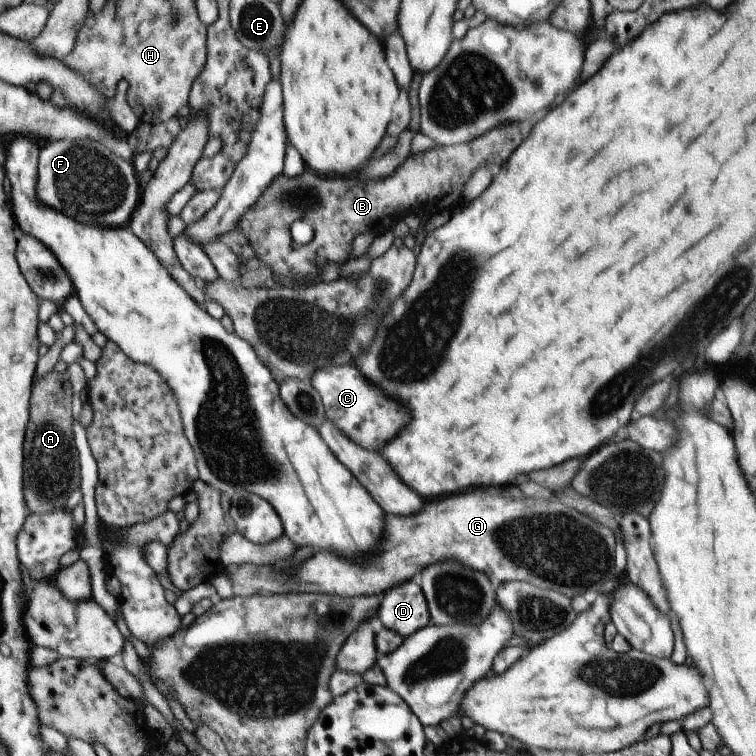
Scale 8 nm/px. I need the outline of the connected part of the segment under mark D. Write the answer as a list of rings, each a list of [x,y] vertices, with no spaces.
[[[417,579],[390,588],[377,610],[384,628],[403,639],[431,623],[428,604]]]

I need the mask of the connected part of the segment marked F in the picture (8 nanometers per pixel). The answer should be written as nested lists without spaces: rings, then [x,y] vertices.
[[[90,138],[77,141],[64,139],[62,142],[42,144],[35,193],[39,203],[47,204],[47,207],[52,206],[79,223],[88,222],[98,224],[99,227],[128,225],[143,188],[132,160],[122,159],[108,146]]]

